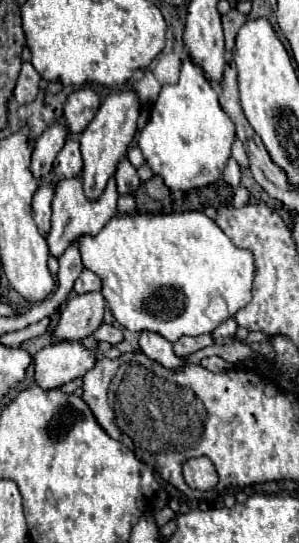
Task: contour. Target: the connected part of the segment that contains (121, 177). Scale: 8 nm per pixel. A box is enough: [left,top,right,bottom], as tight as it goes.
[115,159,139,195]

